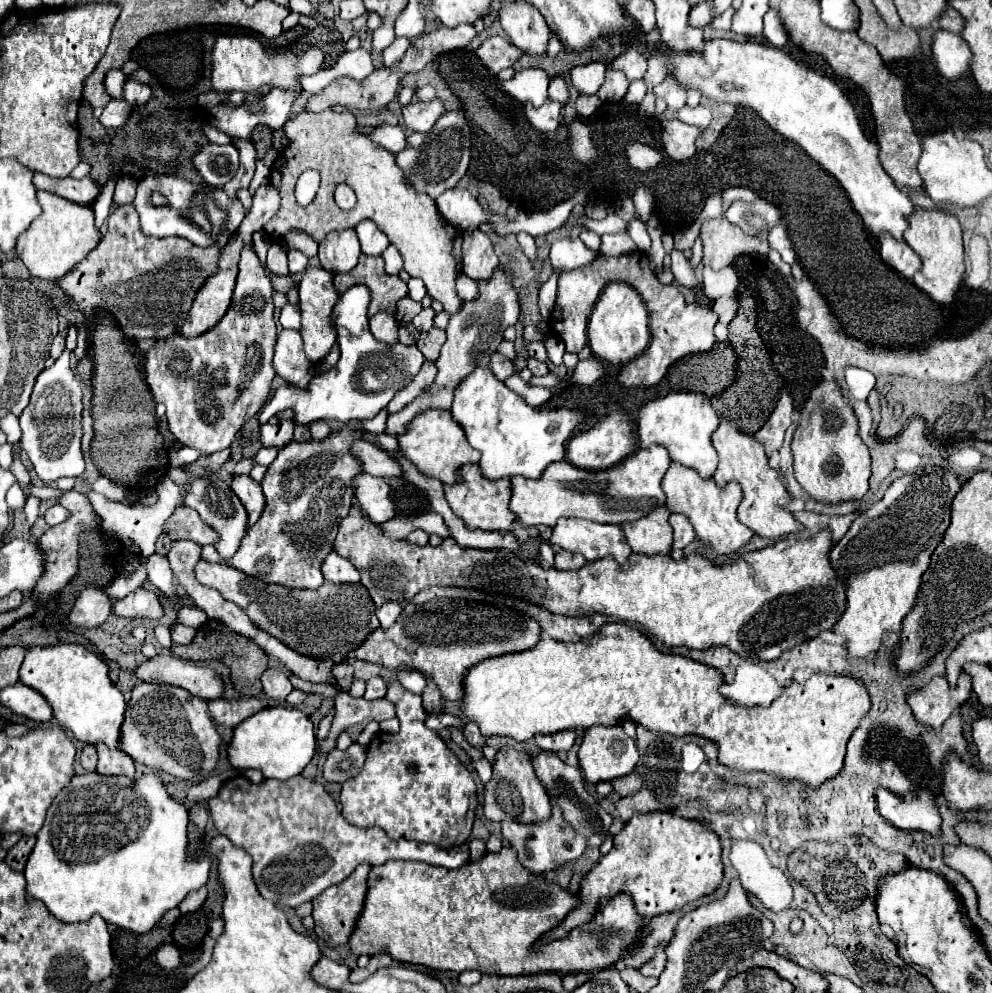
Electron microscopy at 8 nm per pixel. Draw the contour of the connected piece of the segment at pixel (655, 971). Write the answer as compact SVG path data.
M660 948L660 950L656 952L654 960L646 962L644 966L640 966L638 972L640 972L642 976L660 976L662 970L664 970L664 966L666 966L666 954L664 954L664 950Z

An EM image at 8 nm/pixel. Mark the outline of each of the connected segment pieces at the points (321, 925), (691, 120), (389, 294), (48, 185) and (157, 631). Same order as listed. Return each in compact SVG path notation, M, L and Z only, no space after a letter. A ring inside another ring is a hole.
M360 864L348 878L344 878L340 884L334 884L332 888L326 888L320 896L314 898L314 920L316 920L316 934L324 940L324 934L328 934L328 942L332 946L346 944L356 928L356 922L360 918L360 912L364 910L364 900L368 892L368 874L372 864Z
M684 106L680 108L678 112L672 112L672 110L664 110L664 114L676 114L676 118L680 122L686 122L686 124L692 124L692 126L700 126L700 128L706 128L712 120L712 108L710 106L696 106L696 108L690 108L690 106Z
M360 254L358 264L350 272L342 272L334 276L334 286L338 292L346 292L352 286L364 284L370 290L370 304L368 304L368 316L374 316L380 310L394 312L396 302L406 296L406 284L398 276L390 276L384 270L384 260L370 258L366 254Z
M38 172L34 184L38 190L48 190L48 192L60 194L62 198L68 198L68 200L72 200L76 204L84 204L84 206L94 204L102 192L100 184L92 176L84 176L80 180L74 180L74 178L58 180L58 178L50 178L50 176Z
M158 624L158 626L154 628L154 636L156 636L156 640L158 640L162 646L166 646L166 648L172 646L172 640L170 640L170 628L168 628L166 624Z

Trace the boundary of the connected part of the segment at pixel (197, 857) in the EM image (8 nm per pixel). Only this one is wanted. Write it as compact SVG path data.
M98 772L76 774L58 792L46 812L46 822L24 868L28 880L26 892L42 900L64 922L84 922L100 914L106 922L136 934L150 932L168 910L178 908L192 890L208 882L212 858L204 852L188 856L188 822L188 806L168 794L164 780L156 772L134 780L126 776L102 776Z

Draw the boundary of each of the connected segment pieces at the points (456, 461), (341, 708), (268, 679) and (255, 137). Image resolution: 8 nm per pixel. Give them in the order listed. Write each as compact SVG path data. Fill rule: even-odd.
M428 410L416 416L416 420L412 420L412 424L408 426L408 432L398 436L398 442L400 442L400 452L420 472L424 472L424 476L436 478L442 484L456 484L460 480L458 476L460 466L480 460L480 452L476 452L468 444L462 426L452 418L450 410Z
M340 692L334 704L334 720L332 720L330 736L326 740L320 740L320 752L330 752L336 746L336 738L342 730L356 726L366 718L382 722L394 716L396 716L396 708L392 702L386 702L386 698L366 700L366 698L352 698L346 696L346 692Z
M266 668L262 674L262 686L266 698L272 702L284 702L292 690L288 672L282 668Z
M256 126L254 130L252 130L252 142L254 142L254 146L256 146L256 152L258 152L258 158L262 158L264 156L264 150L268 148L268 146L272 146L272 130L268 128L268 126Z

